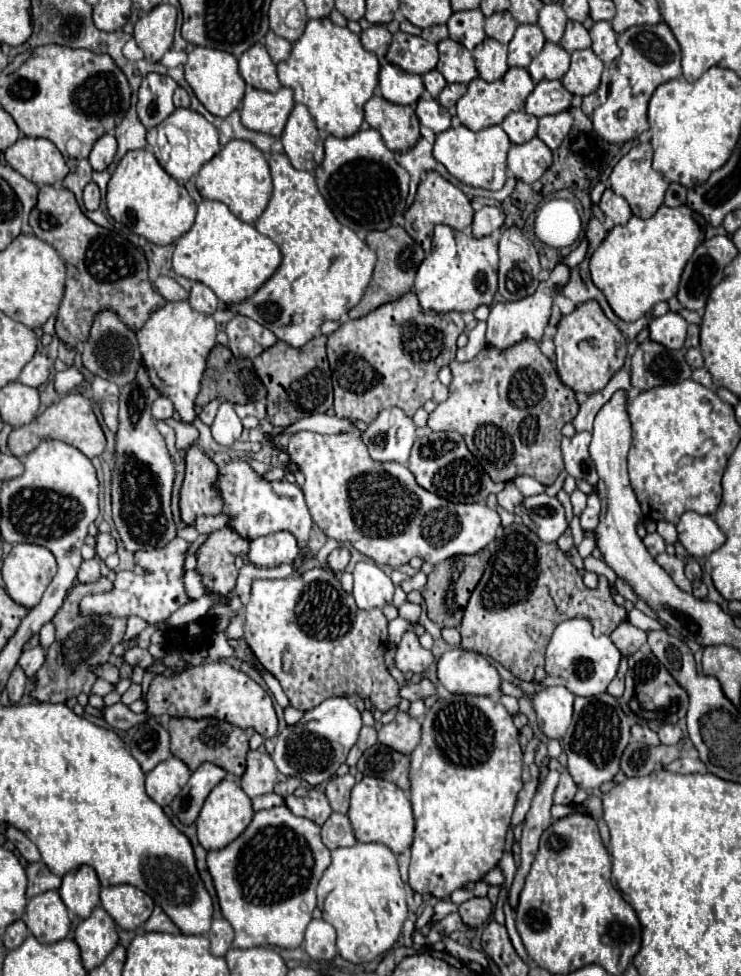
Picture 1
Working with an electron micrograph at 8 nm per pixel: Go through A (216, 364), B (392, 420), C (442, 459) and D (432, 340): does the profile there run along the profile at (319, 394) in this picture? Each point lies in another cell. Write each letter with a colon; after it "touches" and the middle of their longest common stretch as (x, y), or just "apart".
A: touches (259, 379)
B: apart
C: apart
D: touches (331, 380)

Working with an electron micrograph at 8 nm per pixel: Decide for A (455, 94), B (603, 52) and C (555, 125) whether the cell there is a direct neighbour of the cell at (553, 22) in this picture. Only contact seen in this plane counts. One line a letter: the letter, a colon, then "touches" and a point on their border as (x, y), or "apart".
A: apart
B: apart
C: apart

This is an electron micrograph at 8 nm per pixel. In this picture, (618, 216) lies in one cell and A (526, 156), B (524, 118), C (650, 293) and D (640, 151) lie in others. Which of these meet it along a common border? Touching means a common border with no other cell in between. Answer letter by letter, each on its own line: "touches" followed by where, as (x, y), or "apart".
A: apart
B: apart
C: touches (625, 222)
D: touches (623, 198)

